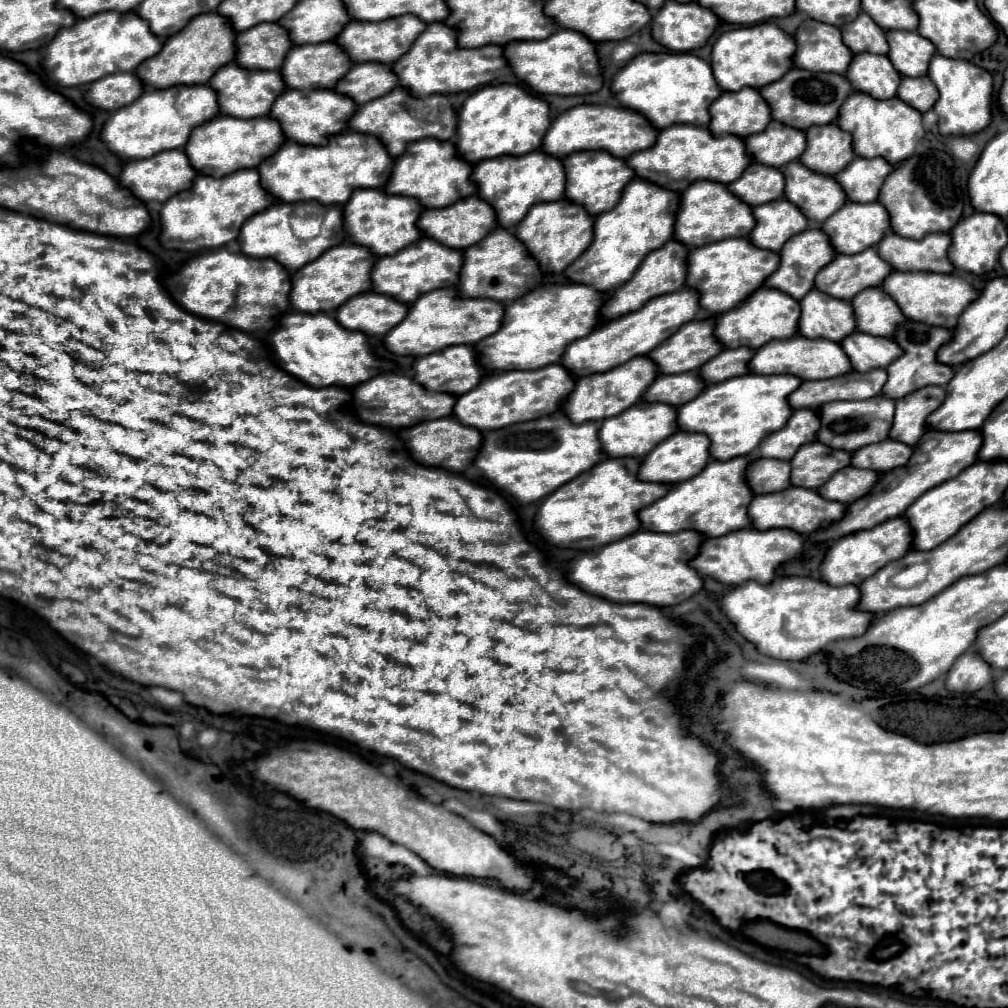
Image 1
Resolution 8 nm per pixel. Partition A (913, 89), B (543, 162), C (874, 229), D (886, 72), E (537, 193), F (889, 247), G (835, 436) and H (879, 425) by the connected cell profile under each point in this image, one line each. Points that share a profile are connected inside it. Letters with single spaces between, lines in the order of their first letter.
A
B E
C
D
F
G H

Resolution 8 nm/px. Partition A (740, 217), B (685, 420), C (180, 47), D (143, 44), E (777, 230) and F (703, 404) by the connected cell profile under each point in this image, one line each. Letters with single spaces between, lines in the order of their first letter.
A
B F
C
D
E

